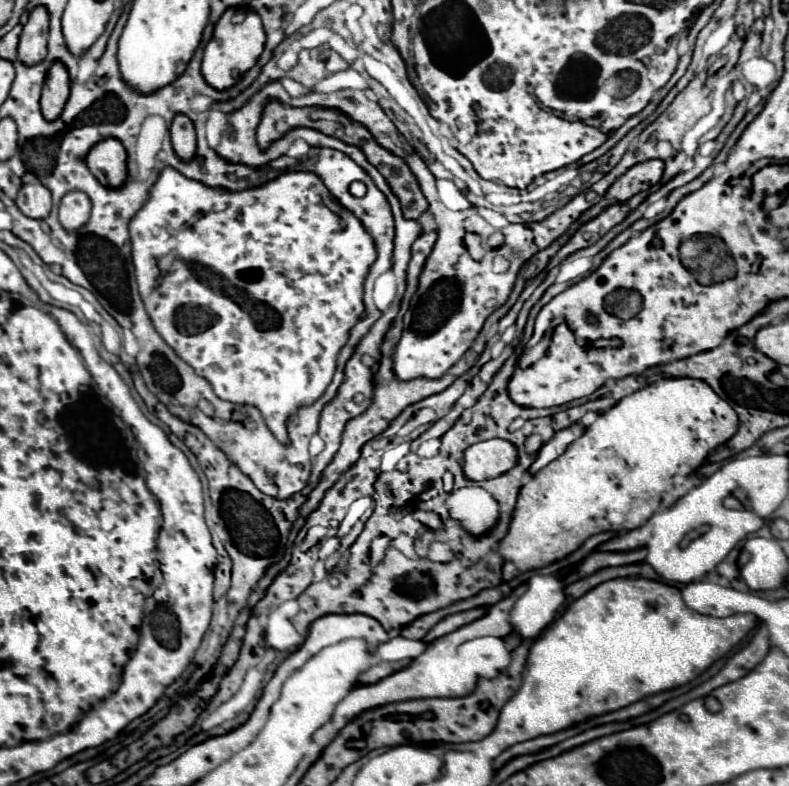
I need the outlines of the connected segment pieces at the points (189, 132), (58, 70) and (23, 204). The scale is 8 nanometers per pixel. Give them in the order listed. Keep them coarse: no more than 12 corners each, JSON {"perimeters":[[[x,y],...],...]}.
{"perimeters":[[[189,117],[171,123],[171,143],[181,161],[195,155],[195,129]],[[53,63],[41,93],[47,121],[61,115],[69,97],[67,69]],[[41,183],[23,185],[15,203],[31,219],[47,219],[51,195]]]}

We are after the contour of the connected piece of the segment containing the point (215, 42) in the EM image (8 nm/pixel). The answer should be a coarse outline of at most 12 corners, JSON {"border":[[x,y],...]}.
{"border":[[225,11],[205,47],[201,73],[217,91],[233,87],[265,45],[259,15],[233,23]]}

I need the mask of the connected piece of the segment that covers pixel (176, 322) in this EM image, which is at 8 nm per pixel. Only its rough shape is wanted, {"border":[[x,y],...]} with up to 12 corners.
{"border":[[165,167],[131,221],[157,333],[289,443],[377,257],[313,173]]}

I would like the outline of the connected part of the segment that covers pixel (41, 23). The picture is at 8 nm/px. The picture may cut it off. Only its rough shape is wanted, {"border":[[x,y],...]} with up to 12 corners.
{"border":[[35,7],[19,37],[19,61],[47,57],[49,15]]}

